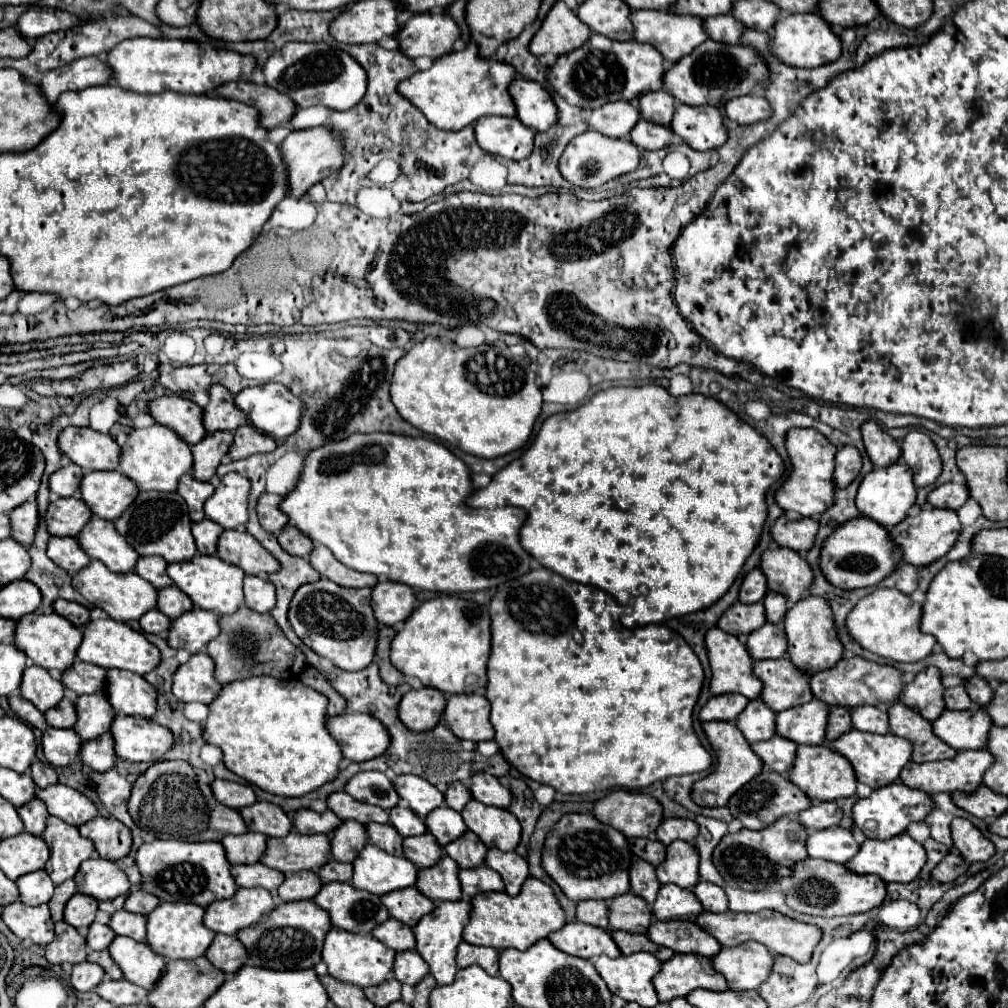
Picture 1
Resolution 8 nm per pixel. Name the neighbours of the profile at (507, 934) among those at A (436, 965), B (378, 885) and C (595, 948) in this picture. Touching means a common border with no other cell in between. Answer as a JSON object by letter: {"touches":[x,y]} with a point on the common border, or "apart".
{"A":{"touches":[468,919]},"B":"apart","C":{"touches":[556,930]}}

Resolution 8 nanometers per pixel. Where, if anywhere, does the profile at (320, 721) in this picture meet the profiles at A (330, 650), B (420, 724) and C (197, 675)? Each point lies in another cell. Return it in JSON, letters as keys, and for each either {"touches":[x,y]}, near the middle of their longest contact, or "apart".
{"A":"apart","B":"apart","C":{"touches":[217,696]}}

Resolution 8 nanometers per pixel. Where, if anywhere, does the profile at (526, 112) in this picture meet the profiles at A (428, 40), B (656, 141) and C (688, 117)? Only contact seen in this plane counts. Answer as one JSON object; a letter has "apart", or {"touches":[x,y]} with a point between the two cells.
{"A":"apart","B":"apart","C":"apart"}

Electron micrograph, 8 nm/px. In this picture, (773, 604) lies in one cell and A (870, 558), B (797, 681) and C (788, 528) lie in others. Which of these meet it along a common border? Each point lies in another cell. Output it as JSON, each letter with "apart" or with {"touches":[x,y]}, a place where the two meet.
{"A":"apart","B":"apart","C":"apart"}

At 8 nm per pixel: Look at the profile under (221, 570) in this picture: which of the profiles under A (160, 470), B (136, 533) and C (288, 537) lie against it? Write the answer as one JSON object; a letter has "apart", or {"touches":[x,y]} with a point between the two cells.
{"A":"apart","B":{"touches":[183,560]},"C":"apart"}

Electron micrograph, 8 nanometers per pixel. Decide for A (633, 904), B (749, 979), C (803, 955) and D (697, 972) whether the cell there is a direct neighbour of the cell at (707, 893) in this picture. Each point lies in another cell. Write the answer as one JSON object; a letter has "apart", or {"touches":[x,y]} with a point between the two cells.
{"A":"apart","B":"apart","C":{"touches":[715,912]},"D":"apart"}

